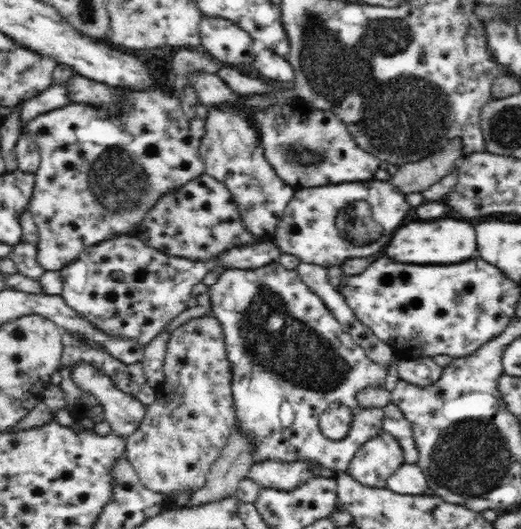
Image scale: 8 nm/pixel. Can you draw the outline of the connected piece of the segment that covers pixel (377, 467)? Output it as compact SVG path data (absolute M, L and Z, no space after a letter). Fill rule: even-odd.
M380 432L357 450L345 472L364 486L382 488L403 464L402 449L396 438Z

